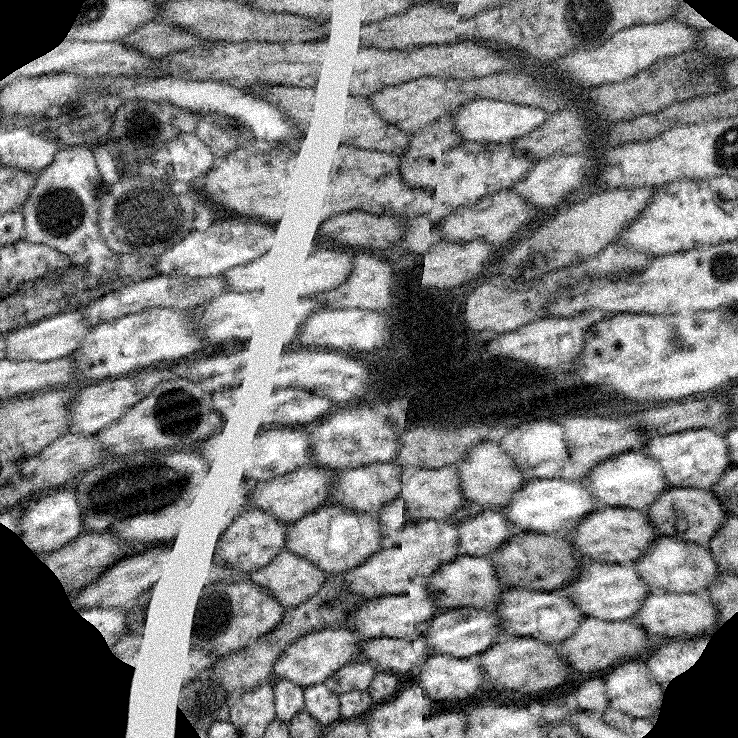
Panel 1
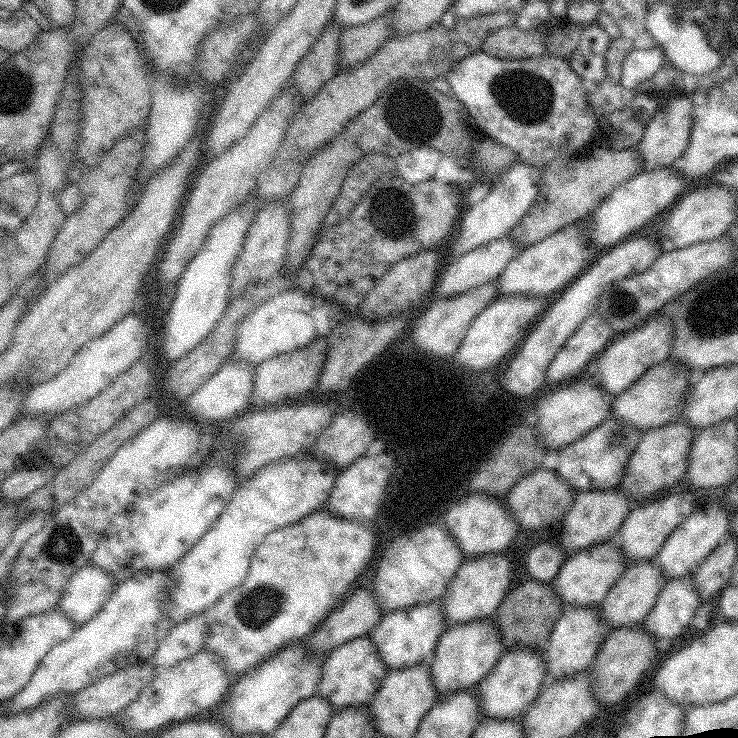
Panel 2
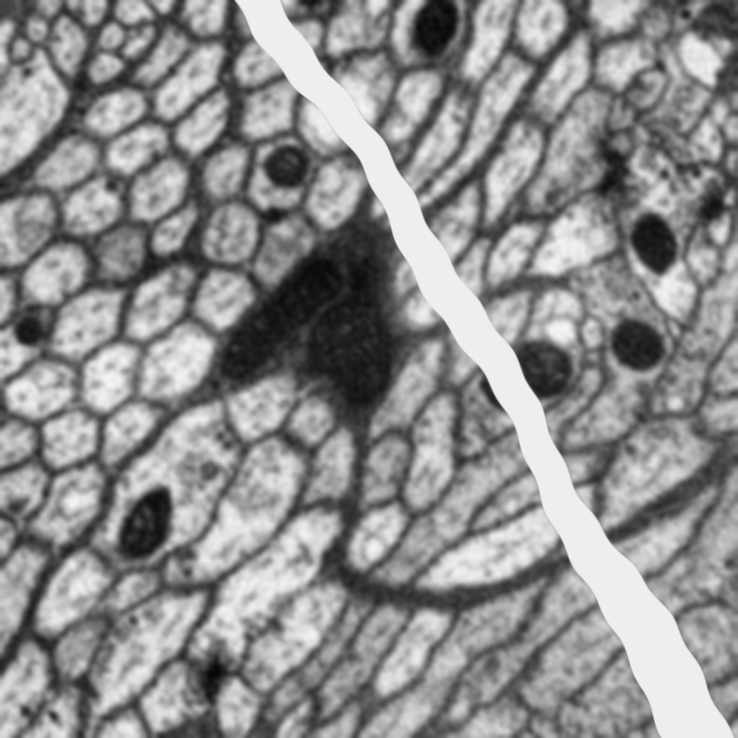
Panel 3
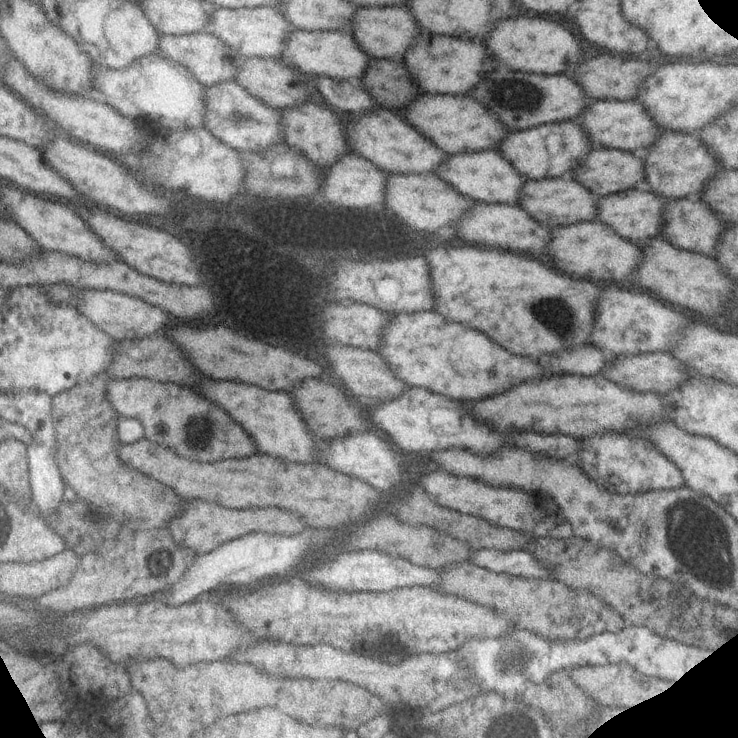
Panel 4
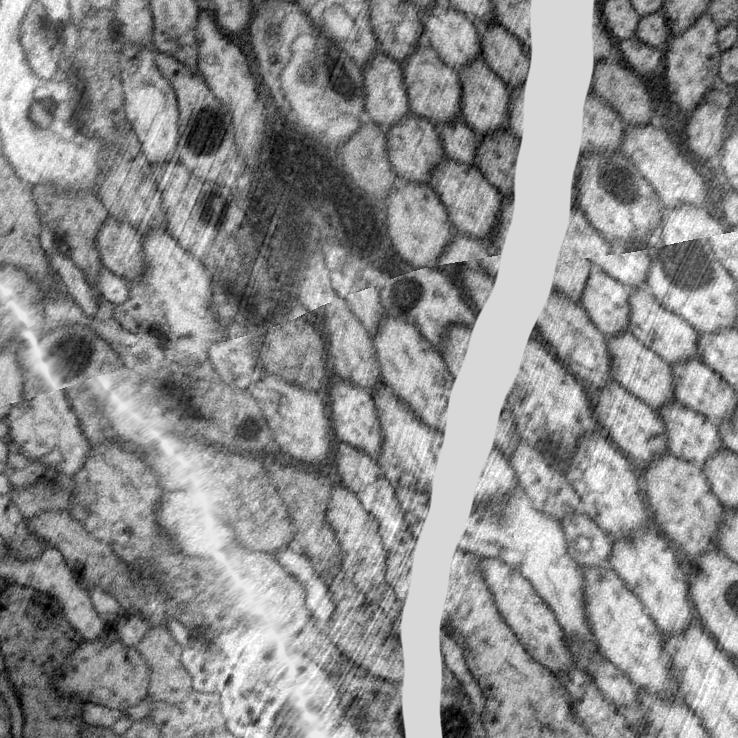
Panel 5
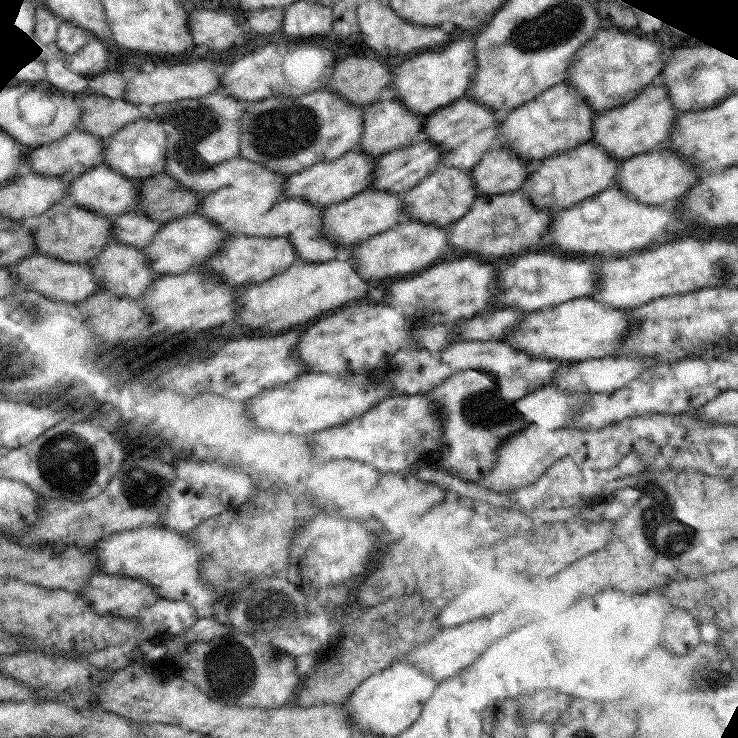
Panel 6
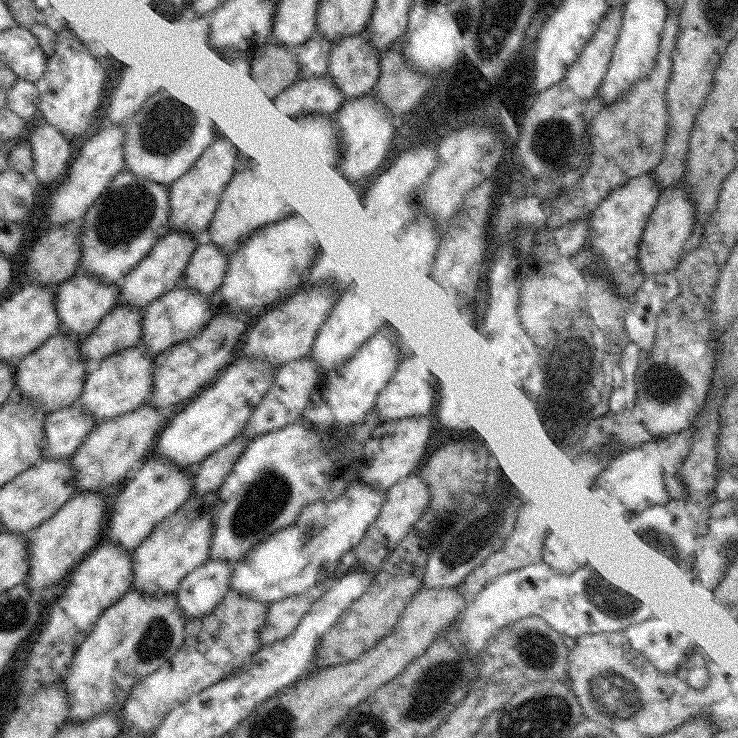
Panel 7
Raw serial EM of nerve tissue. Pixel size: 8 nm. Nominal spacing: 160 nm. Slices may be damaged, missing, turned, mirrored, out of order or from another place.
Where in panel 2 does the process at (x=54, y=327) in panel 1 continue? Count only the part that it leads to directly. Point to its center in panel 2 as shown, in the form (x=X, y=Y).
(x=667, y=135)

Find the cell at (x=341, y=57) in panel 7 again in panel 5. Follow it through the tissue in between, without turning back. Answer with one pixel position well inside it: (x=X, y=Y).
(x=415, y=150)

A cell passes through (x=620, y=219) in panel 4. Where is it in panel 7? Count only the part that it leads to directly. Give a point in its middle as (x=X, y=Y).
(x=122, y=382)

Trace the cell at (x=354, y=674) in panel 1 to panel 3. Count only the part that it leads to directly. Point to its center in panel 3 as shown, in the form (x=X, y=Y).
(x=138, y=41)

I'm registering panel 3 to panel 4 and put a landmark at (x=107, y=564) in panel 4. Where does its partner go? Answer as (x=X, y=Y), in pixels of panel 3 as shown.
(x=694, y=421)

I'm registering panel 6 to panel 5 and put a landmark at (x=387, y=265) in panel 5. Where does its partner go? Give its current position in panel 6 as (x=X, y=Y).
(x=250, y=337)

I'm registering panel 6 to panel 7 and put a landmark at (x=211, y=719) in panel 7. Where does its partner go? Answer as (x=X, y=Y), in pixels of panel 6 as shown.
(x=665, y=443)

